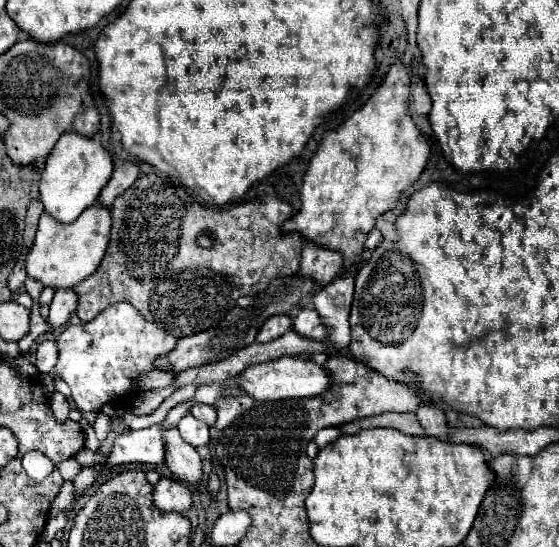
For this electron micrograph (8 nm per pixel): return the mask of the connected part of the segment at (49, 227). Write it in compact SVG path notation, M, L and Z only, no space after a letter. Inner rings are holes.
M102 205L88 207L84 215L80 215L80 219L68 225L56 223L56 219L44 213L38 223L34 245L26 255L28 277L40 281L44 287L50 289L68 289L78 285L82 279L92 275L92 271L96 271L96 267L100 265L110 241L110 227L112 227L110 211Z

